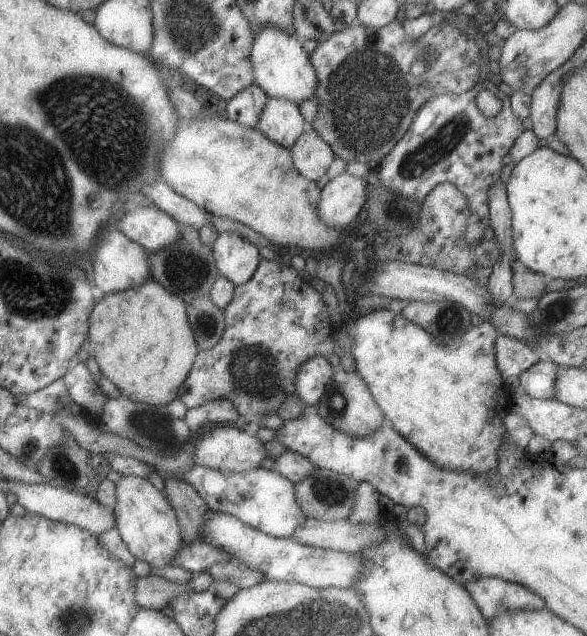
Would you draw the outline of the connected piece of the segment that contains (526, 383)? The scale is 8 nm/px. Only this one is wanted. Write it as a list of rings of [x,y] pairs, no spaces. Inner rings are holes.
[[[539,360],[519,374],[519,389],[535,399],[552,399],[558,366]]]

